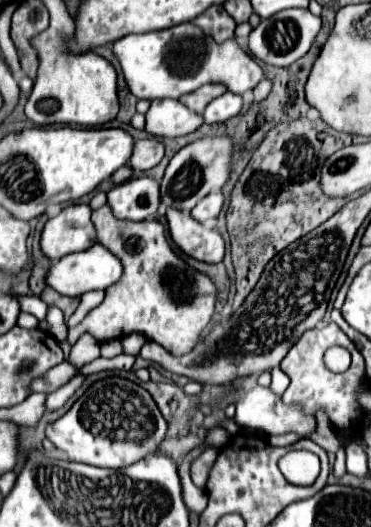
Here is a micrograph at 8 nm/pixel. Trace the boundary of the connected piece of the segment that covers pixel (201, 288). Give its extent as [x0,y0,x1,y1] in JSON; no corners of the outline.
[68,205,218,355]

